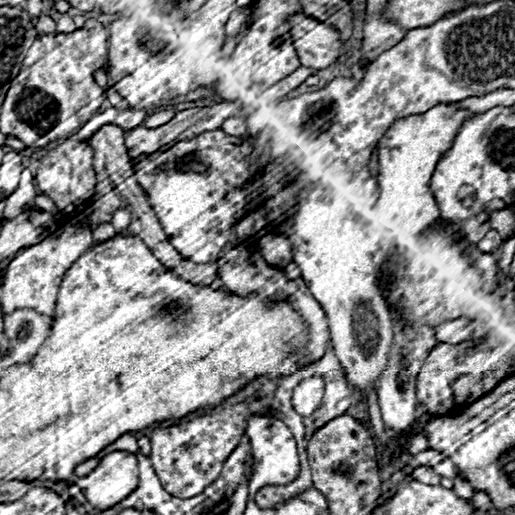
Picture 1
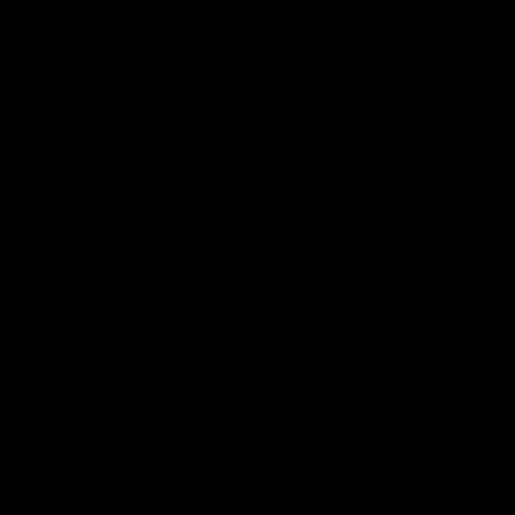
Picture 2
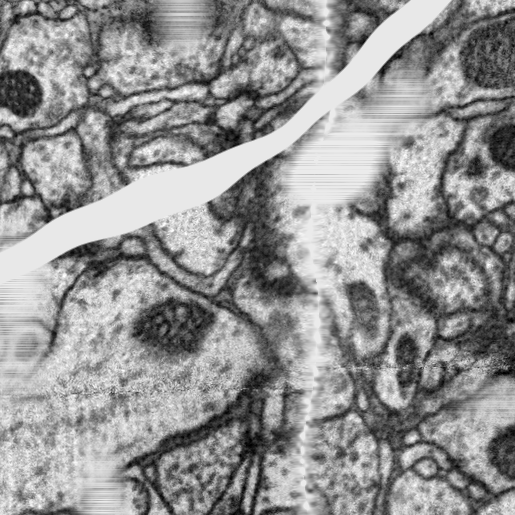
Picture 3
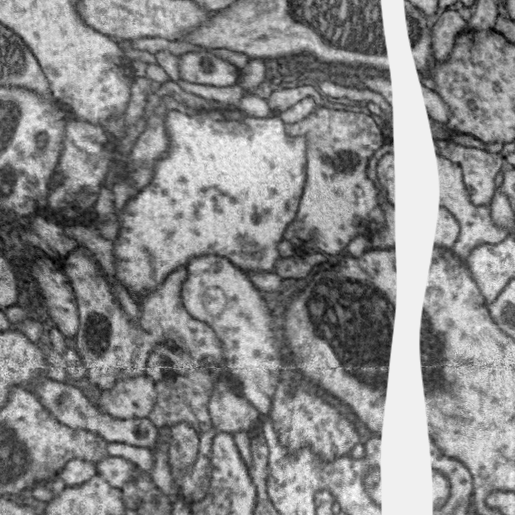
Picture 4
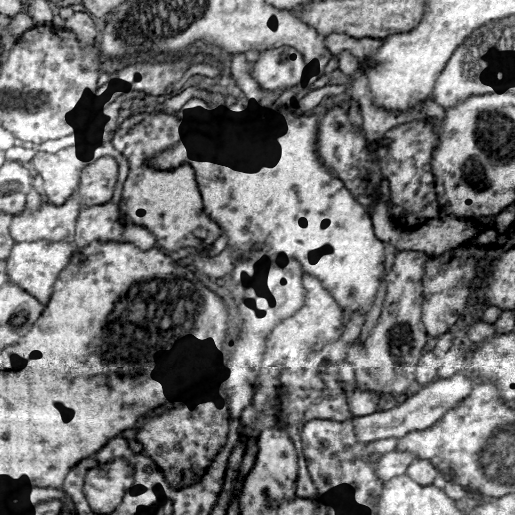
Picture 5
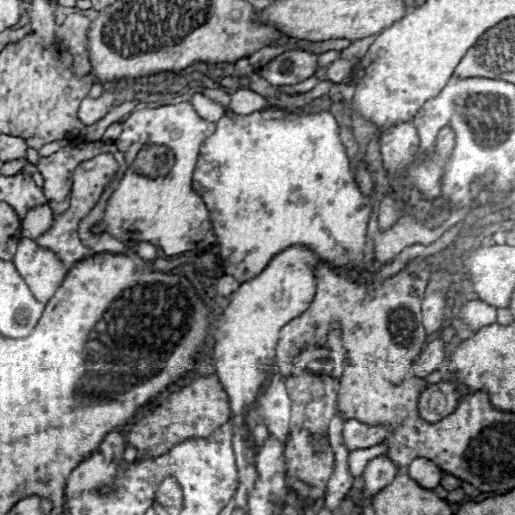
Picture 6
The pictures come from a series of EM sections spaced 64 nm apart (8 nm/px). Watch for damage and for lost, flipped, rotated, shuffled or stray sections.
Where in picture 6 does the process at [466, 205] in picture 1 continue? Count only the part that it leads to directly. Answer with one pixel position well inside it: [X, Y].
[497, 127]

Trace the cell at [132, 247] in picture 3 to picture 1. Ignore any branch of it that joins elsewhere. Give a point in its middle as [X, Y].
[121, 218]

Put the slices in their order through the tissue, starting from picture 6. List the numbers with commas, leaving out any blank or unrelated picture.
6, 4, 5, 3, 1

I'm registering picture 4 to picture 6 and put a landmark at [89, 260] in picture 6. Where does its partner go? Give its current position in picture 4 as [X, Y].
[444, 259]

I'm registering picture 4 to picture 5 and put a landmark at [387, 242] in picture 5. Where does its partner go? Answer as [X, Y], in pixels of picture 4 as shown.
[105, 243]

